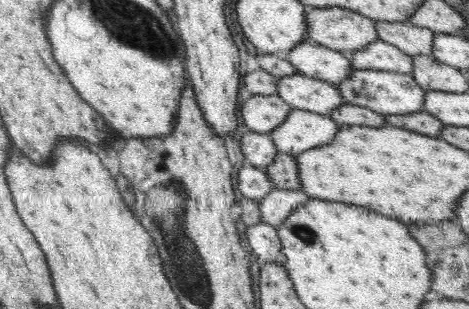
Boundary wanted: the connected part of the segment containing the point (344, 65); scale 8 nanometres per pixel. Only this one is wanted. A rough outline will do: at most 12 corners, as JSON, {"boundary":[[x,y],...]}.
{"boundary":[[306,38],[284,58],[333,85],[354,69],[347,54]]}

